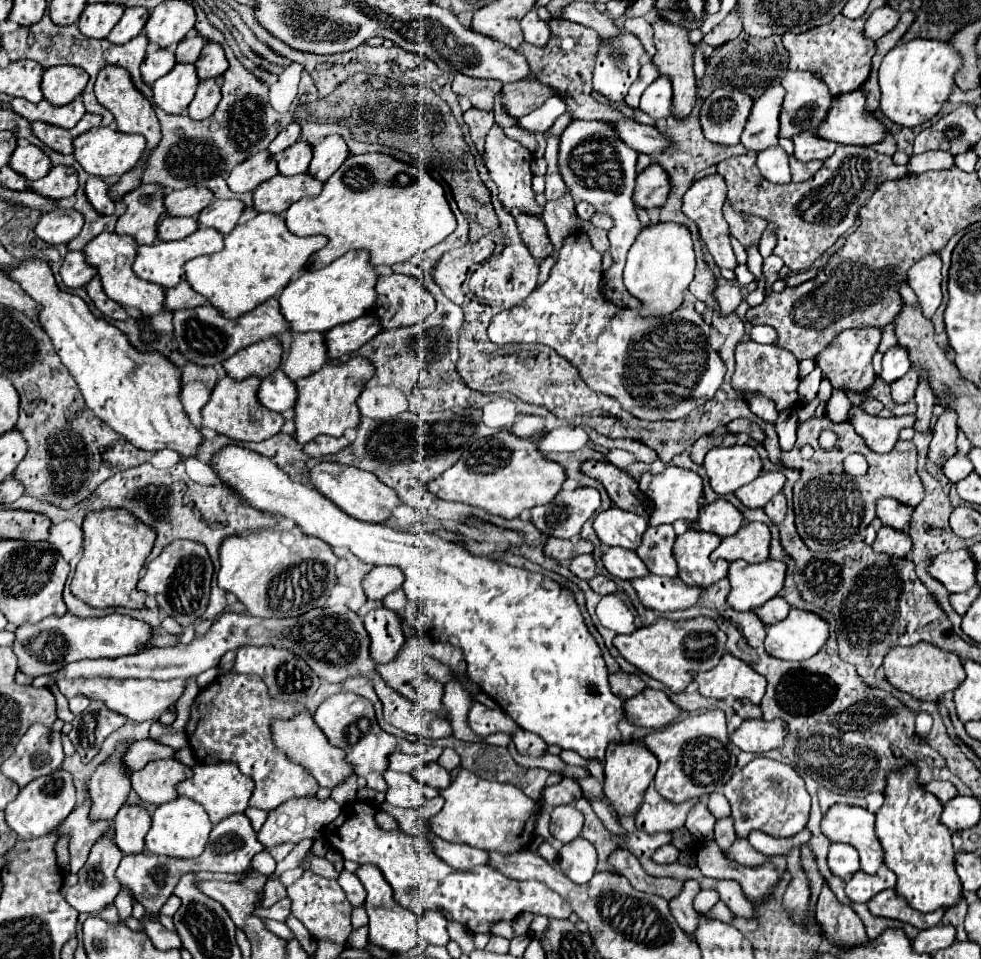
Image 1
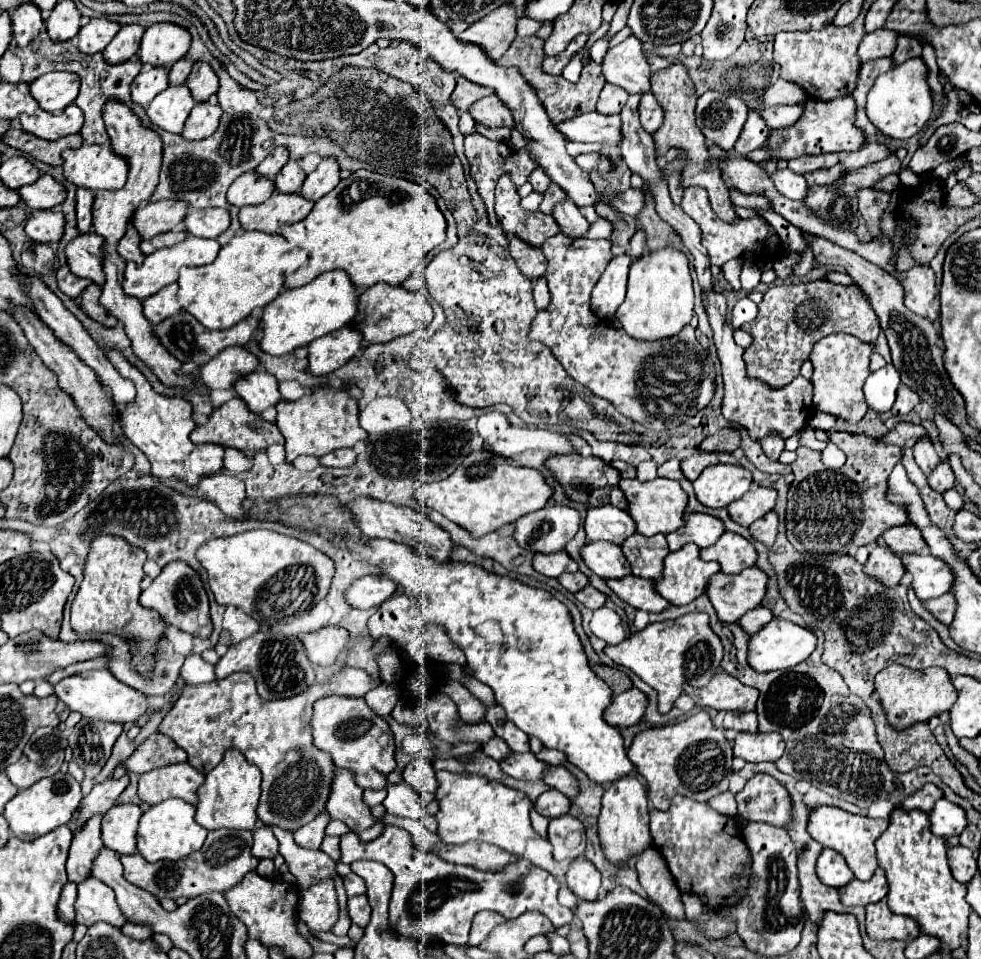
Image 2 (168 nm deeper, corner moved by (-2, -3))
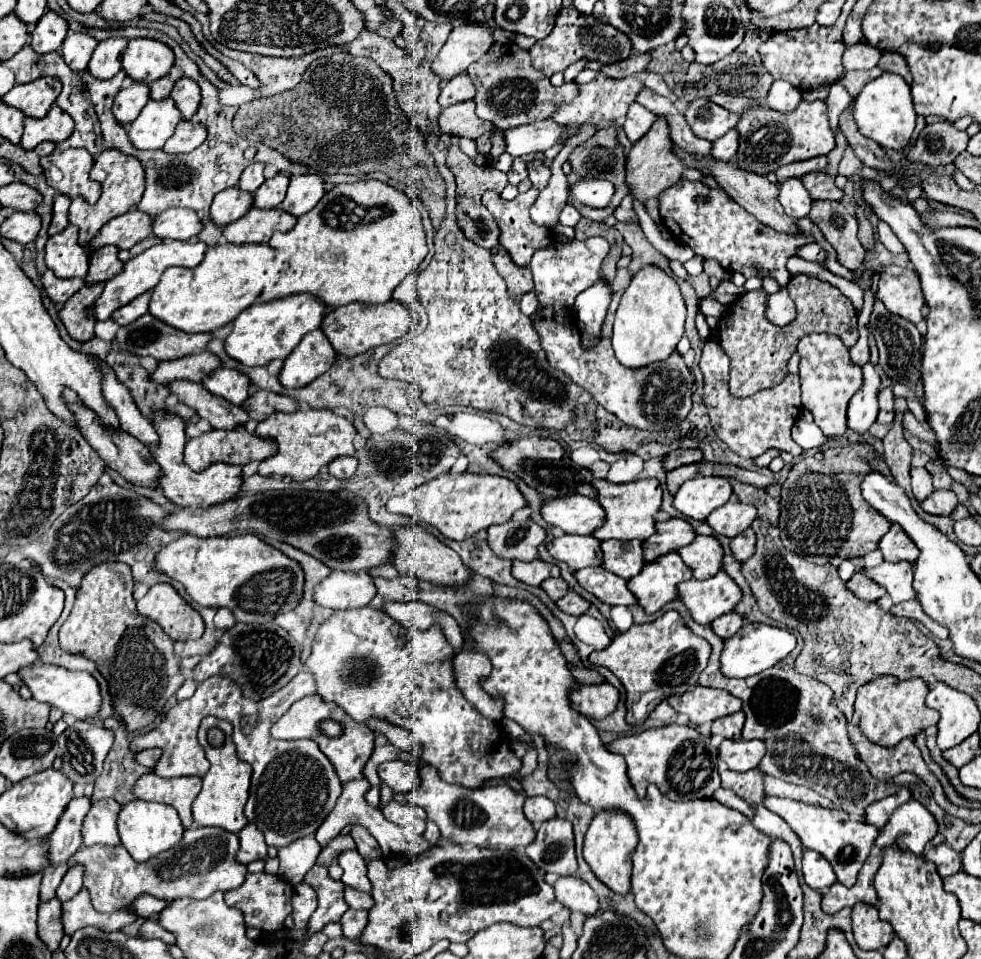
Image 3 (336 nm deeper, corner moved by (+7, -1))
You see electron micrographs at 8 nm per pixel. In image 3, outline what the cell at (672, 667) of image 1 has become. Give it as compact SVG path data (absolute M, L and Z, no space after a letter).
M675 610L665 612L649 624L633 624L627 632L615 636L611 644L599 652L589 654L589 662L609 668L623 684L627 698L627 722L639 726L647 720L649 712L673 694L685 694L697 684L699 674L705 670L711 646L683 626Z

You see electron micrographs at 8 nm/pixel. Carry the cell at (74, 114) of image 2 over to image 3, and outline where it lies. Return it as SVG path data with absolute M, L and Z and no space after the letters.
M51 106L45 118L27 118L25 122L25 132L21 138L21 148L23 150L33 150L37 144L49 140L49 142L63 142L71 136L73 122L69 114L63 114L59 106Z

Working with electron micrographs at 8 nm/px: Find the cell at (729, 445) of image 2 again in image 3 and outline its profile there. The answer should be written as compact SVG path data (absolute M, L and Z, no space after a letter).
M673 450L665 456L663 460L663 470L675 470L677 466L685 466L685 464L695 464L703 460L703 454L699 450Z

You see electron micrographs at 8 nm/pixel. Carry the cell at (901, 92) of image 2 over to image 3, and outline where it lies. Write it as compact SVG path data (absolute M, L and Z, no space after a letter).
M881 74L873 82L869 82L855 98L853 106L853 116L859 132L865 138L875 140L883 148L905 148L909 144L917 120L909 90L909 84L895 74Z

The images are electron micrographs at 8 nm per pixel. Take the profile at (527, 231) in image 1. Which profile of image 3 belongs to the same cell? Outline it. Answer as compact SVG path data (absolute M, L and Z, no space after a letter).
M501 248L495 256L493 256L493 266L499 272L499 276L507 282L507 290L509 296L519 298L527 292L533 290L533 282L531 282L531 270L529 268L519 268L511 262L511 258L507 258L507 252Z

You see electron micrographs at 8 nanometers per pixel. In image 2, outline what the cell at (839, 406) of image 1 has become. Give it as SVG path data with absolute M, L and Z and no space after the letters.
M817 412L809 421L809 426L813 429L823 429L825 431L829 431L833 429L836 424L837 418L835 416Z

